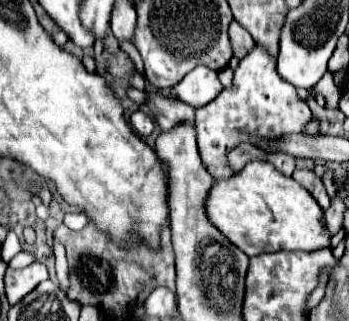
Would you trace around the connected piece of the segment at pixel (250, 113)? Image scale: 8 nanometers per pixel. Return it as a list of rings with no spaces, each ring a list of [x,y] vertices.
[[[255,44],[253,50],[239,62],[233,86],[225,88],[213,102],[199,108],[195,114],[195,130],[201,160],[213,178],[227,178],[233,172],[227,166],[225,154],[233,146],[241,142],[255,144],[257,140],[279,138],[291,132],[303,132],[309,120],[309,106],[303,100],[299,100],[295,88],[277,74],[275,56],[267,54],[263,46]]]

